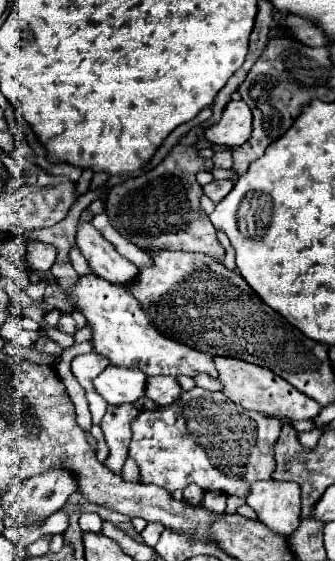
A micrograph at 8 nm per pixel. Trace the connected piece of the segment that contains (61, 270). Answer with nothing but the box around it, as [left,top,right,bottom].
[51,262,79,286]

